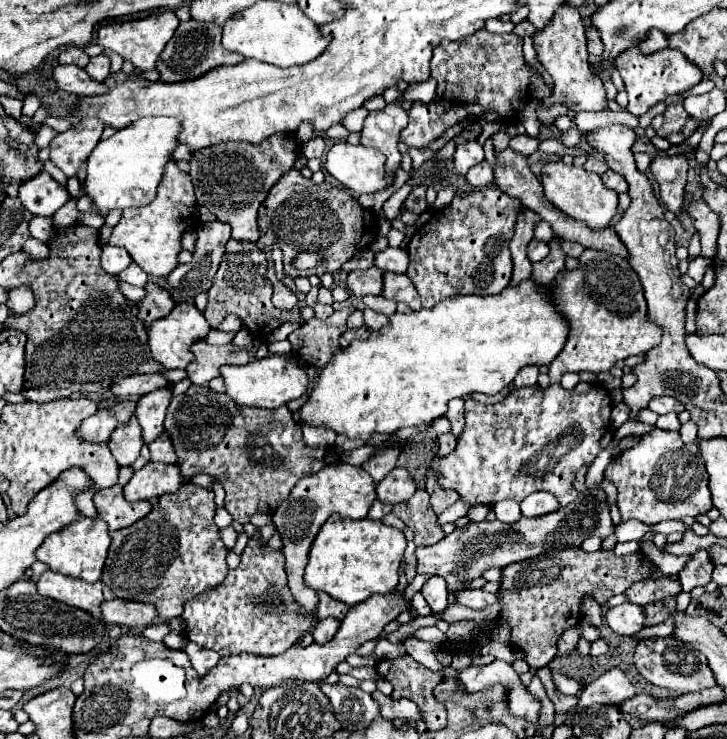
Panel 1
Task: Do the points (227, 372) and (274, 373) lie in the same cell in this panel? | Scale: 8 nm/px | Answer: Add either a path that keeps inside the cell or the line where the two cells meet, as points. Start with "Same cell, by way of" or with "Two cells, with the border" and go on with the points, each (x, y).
Same cell, by way of (251, 373)

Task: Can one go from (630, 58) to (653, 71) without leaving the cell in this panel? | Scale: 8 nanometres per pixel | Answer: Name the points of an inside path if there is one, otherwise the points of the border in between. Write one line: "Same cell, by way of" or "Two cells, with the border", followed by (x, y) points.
Same cell, by way of (649, 66)

